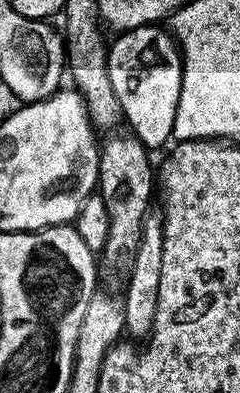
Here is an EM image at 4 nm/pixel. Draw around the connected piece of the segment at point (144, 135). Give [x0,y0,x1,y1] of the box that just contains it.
[106,24,182,152]

